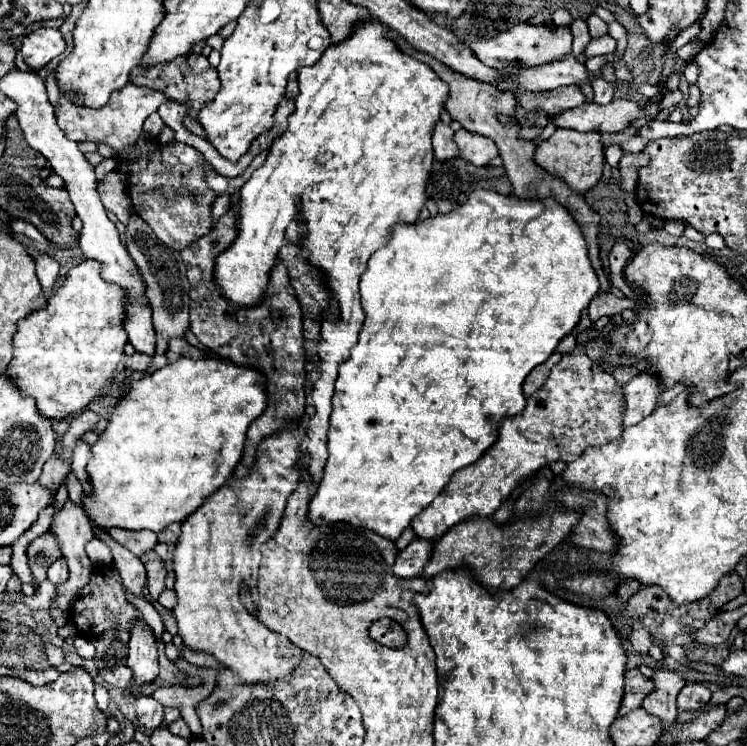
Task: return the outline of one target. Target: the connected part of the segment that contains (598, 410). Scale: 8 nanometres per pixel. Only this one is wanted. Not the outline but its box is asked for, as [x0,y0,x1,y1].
[413,344,623,540]

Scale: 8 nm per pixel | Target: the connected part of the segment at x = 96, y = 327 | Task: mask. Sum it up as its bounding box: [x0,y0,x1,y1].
[7,260,127,418]

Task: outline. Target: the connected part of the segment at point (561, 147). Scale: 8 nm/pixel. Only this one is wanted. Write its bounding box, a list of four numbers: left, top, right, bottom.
[535,128,605,192]

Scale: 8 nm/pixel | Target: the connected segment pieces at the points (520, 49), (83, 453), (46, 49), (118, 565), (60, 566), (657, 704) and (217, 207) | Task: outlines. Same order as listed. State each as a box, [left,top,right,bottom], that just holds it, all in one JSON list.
[[461,24,571,70],[71,438,91,492],[21,28,65,70],[95,528,147,596],[47,558,69,584],[643,670,687,728],[211,195,230,228]]

